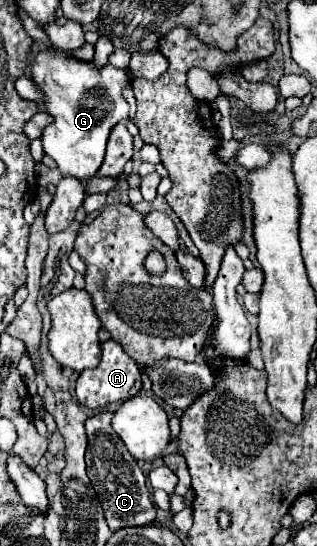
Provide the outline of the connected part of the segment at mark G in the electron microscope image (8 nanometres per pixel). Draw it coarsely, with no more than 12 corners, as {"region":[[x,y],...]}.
{"region":[[40,51],[44,153],[86,185],[128,117],[126,69]]}

